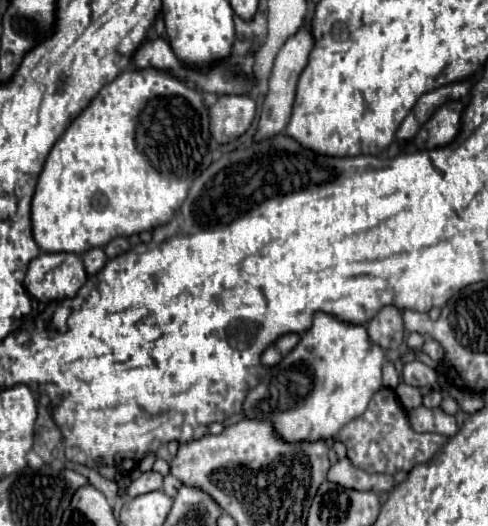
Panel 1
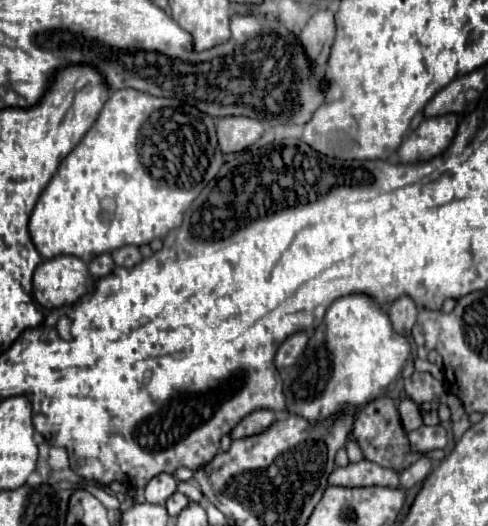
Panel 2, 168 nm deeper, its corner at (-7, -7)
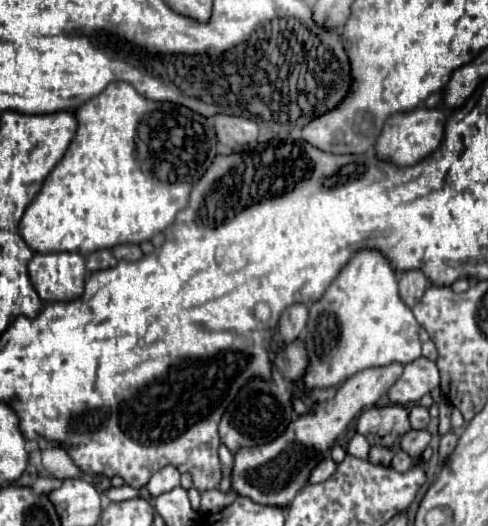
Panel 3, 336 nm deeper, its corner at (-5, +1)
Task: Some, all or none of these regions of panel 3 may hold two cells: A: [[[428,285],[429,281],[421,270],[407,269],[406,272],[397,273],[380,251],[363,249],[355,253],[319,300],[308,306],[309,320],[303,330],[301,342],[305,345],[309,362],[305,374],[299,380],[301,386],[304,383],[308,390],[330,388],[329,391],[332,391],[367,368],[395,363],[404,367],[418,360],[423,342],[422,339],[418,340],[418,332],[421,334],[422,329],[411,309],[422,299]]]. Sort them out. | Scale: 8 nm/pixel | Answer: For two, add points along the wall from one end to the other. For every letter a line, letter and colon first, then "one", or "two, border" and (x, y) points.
A: two, border (399, 273), (397, 279), (398, 295), (410, 309)

